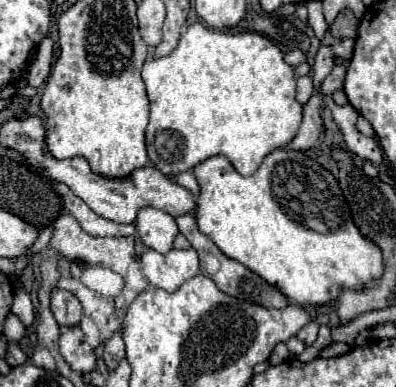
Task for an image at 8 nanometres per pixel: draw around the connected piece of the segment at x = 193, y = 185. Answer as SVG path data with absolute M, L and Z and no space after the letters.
M182 172L180 176L176 176L176 178L172 178L172 180L174 180L174 182L178 182L180 186L188 188L194 196L198 196L198 194L200 194L200 186L198 186L198 182L196 182L194 172Z

